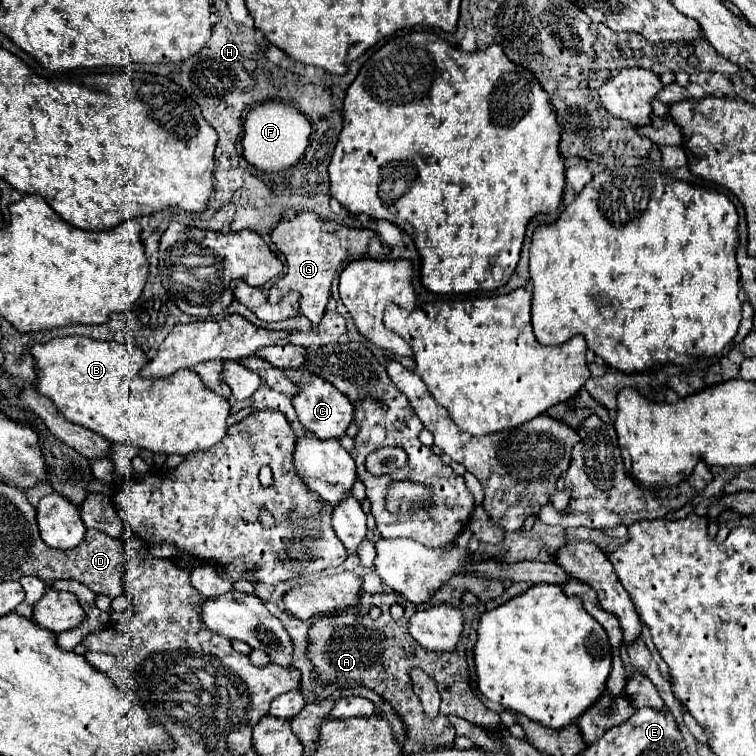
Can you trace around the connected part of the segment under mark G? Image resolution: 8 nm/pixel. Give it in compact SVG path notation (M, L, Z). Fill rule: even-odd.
M300 212L294 220L282 220L272 230L272 244L282 252L288 264L288 272L274 282L268 294L268 302L278 302L288 292L300 292L300 312L318 324L324 316L324 308L330 298L330 286L338 270L352 260L352 230L336 222L322 222L314 212Z

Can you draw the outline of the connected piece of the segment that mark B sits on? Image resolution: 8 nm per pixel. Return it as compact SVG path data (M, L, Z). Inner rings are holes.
M70 336L56 338L46 344L34 344L30 354L36 360L36 368L40 376L36 380L36 390L50 398L58 410L74 424L80 424L108 442L128 444L146 448L154 454L180 454L188 456L198 450L212 448L218 444L228 430L228 414L230 404L224 396L218 396L204 388L198 374L192 370L178 370L162 380L146 380L138 372L148 364L146 354L140 348L130 348L118 342L98 342L86 336Z

